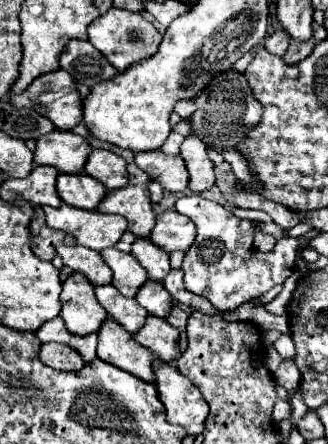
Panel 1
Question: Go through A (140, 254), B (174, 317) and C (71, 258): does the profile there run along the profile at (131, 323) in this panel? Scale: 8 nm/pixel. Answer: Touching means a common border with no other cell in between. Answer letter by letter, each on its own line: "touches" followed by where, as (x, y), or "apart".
A: apart
B: apart
C: touches (102, 284)

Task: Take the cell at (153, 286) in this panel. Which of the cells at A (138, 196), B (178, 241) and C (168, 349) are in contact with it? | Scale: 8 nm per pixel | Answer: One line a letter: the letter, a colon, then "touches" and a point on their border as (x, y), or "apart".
A: apart
B: apart
C: touches (156, 315)

